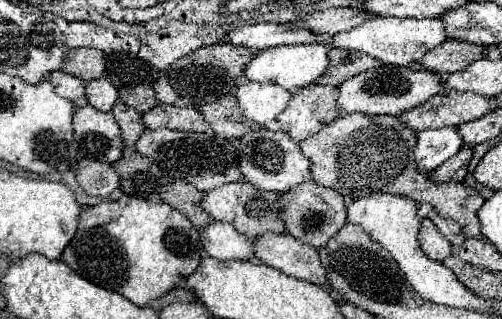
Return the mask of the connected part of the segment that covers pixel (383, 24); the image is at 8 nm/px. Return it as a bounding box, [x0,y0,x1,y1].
[323,17,445,65]

